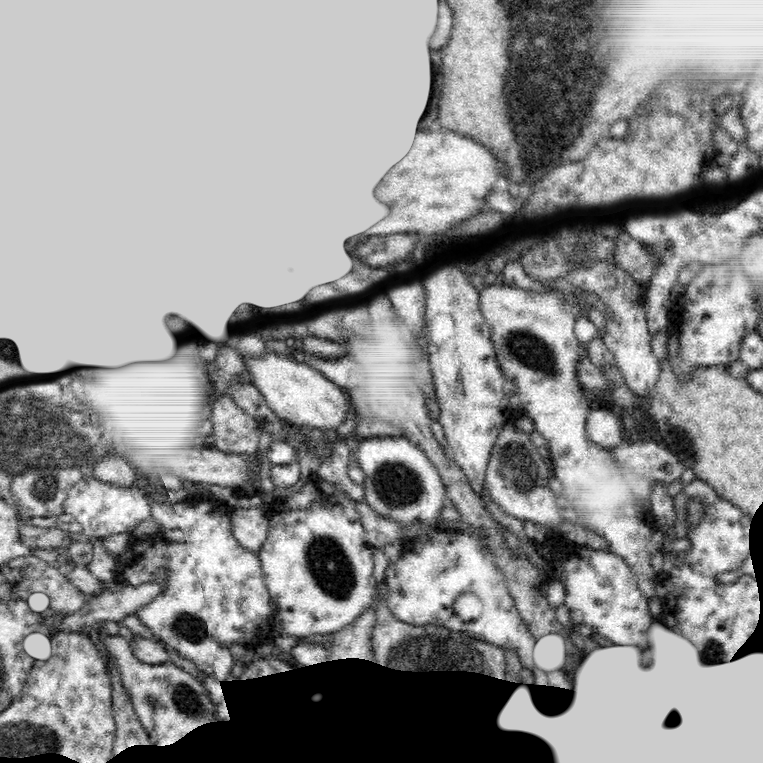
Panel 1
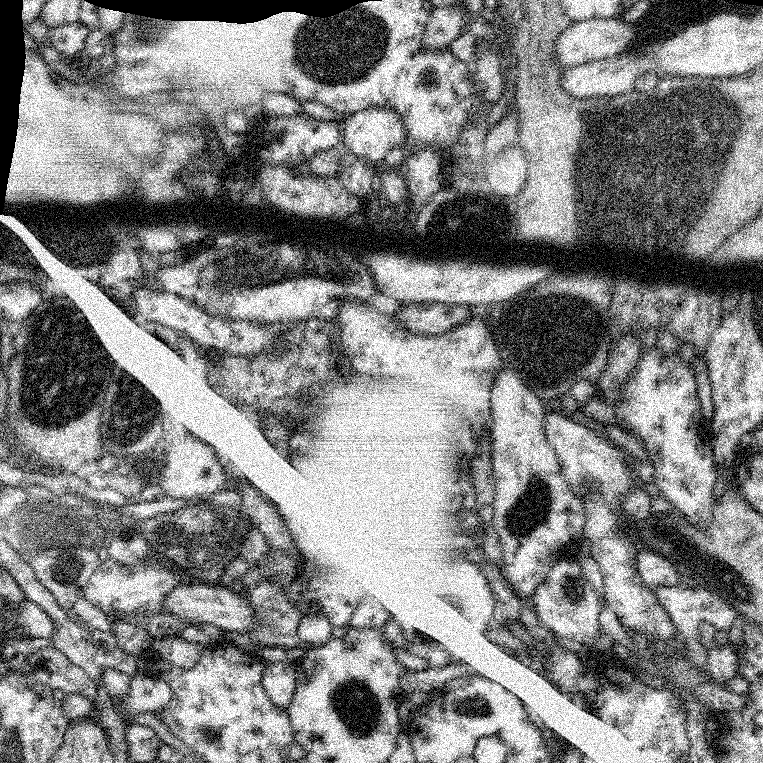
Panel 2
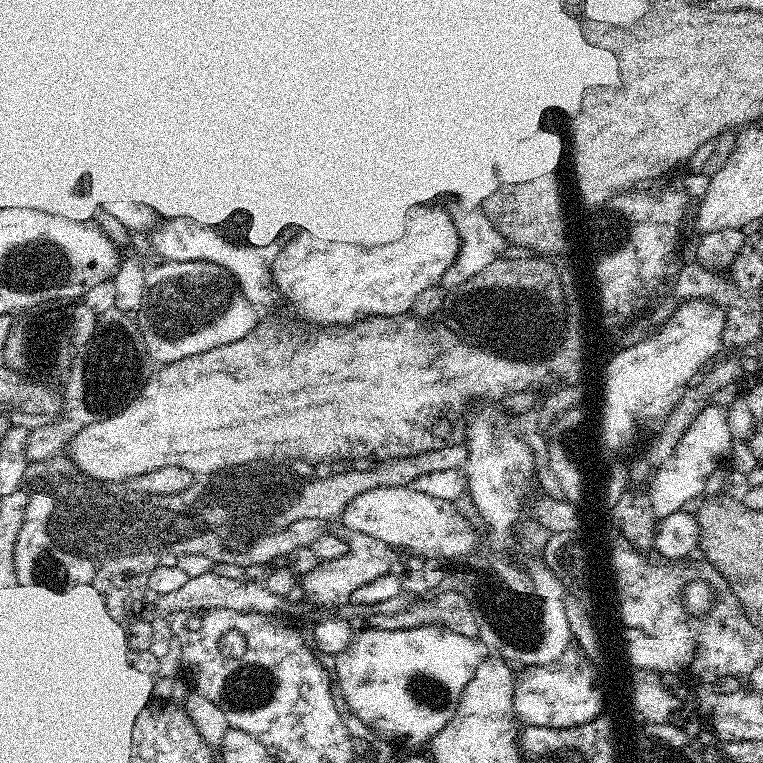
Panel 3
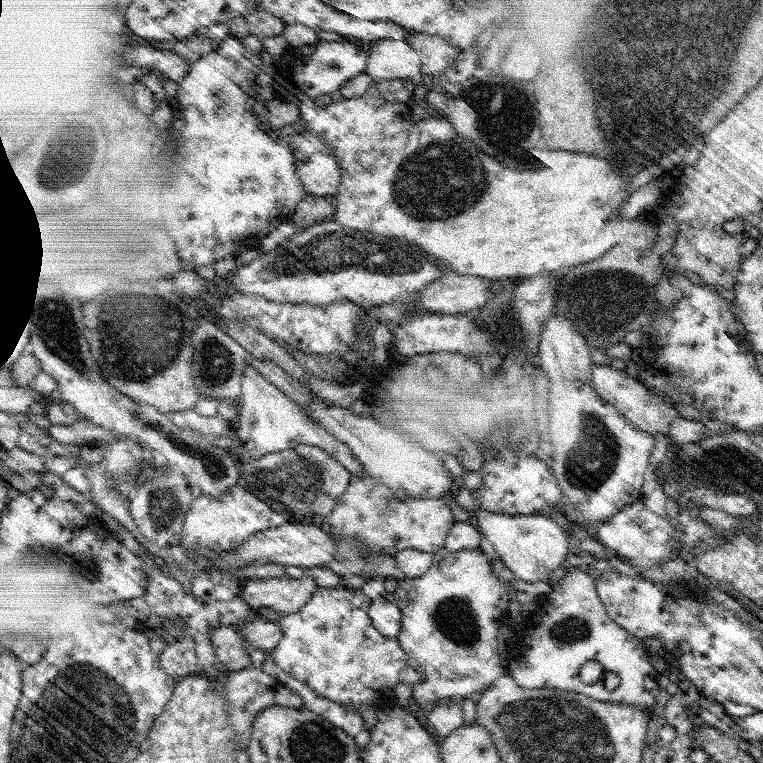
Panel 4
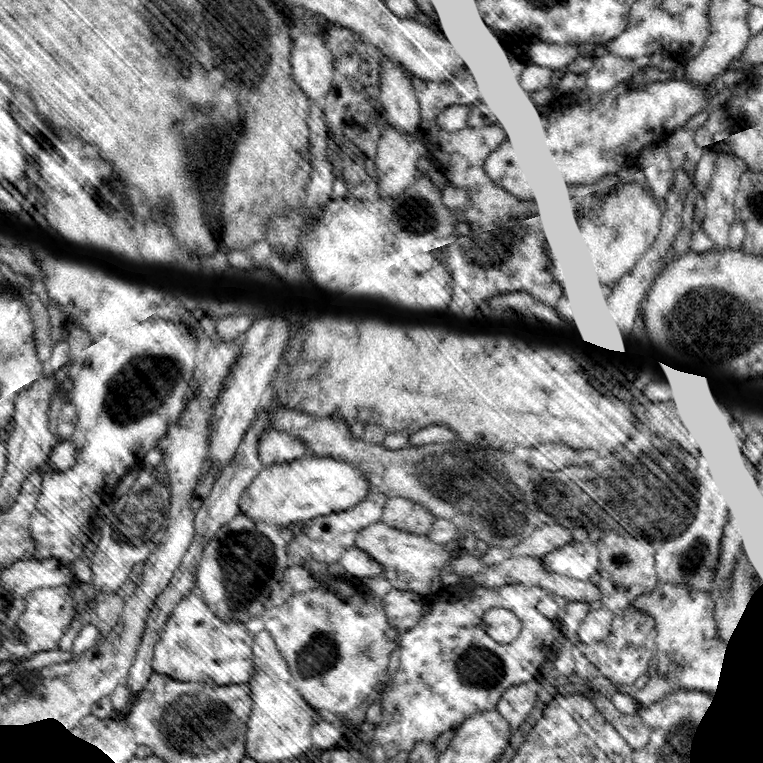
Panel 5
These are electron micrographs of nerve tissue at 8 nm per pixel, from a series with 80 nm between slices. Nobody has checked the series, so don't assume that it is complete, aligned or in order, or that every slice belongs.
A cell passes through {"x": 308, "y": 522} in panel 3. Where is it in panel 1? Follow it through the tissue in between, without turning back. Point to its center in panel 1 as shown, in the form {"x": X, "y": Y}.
{"x": 235, "y": 432}

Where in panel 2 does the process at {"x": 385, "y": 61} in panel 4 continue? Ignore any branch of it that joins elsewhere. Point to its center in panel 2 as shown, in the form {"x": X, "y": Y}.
{"x": 369, "y": 136}

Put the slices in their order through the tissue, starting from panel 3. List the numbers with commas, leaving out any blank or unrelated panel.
3, 5, 1, 2, 4

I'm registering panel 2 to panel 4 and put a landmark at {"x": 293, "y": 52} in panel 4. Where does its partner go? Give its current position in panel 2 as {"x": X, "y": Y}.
{"x": 264, "y": 121}

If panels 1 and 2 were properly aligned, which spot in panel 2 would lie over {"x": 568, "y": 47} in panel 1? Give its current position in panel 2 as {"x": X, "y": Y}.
{"x": 644, "y": 193}

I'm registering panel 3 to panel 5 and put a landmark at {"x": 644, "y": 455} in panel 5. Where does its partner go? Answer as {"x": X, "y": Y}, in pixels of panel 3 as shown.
{"x": 67, "y": 471}

